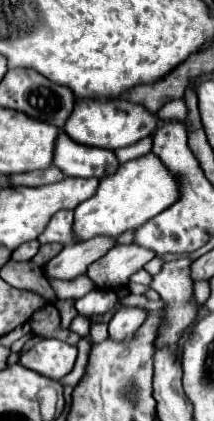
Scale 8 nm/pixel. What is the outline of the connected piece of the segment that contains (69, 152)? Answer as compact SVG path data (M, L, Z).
M59 131L53 151L53 165L67 177L105 177L111 175L119 163L113 151L99 147L83 147L75 143L65 131Z

